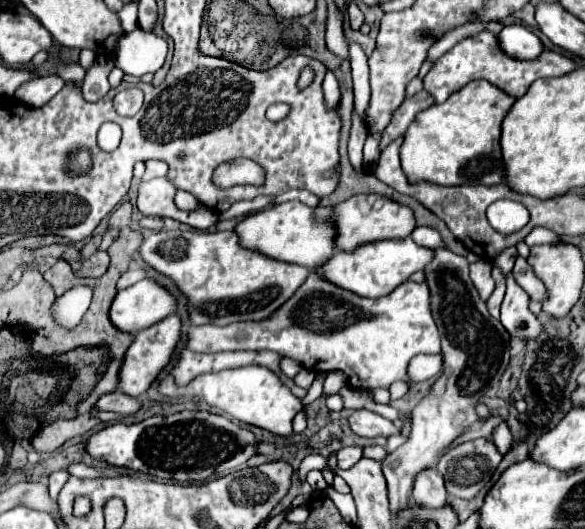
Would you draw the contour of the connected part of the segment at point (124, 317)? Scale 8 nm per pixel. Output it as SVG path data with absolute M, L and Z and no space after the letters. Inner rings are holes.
M140 280L116 292L110 304L110 322L128 334L136 334L176 310L176 300L154 280Z

